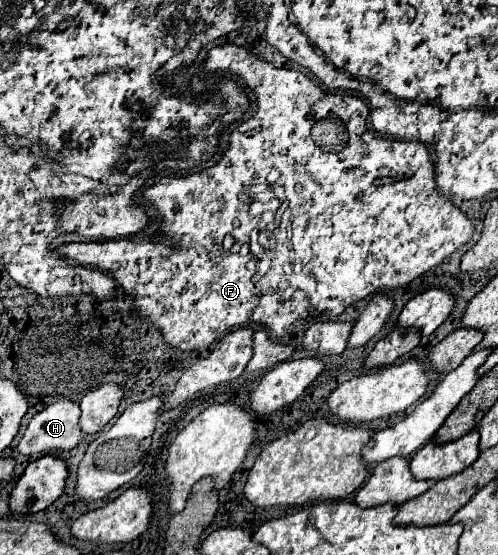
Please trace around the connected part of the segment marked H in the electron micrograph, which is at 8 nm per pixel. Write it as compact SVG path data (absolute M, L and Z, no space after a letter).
M58 400L56 404L50 404L28 422L16 448L18 454L36 456L52 450L72 450L80 440L78 416L78 402Z

